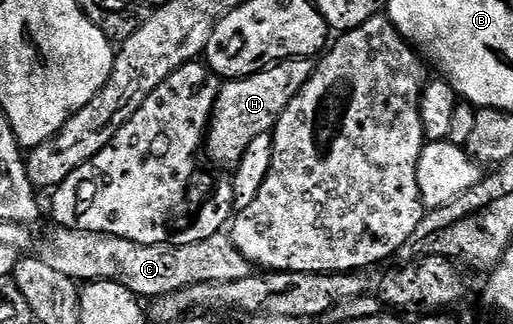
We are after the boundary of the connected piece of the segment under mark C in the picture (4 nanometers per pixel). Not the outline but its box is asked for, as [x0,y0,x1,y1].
[35,227,251,299]

